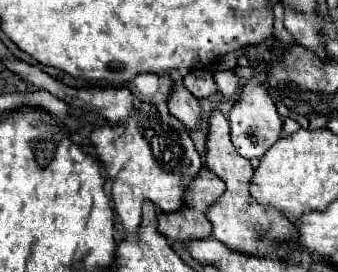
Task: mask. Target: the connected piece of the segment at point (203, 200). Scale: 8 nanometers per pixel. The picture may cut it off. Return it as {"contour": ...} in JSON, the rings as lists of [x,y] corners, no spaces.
{"contour":[[[202,167],[194,183],[186,191],[186,207],[176,213],[158,215],[158,231],[174,243],[190,243],[192,239],[206,239],[212,235],[212,223],[206,219],[206,211],[224,195],[226,183],[212,171]]]}

